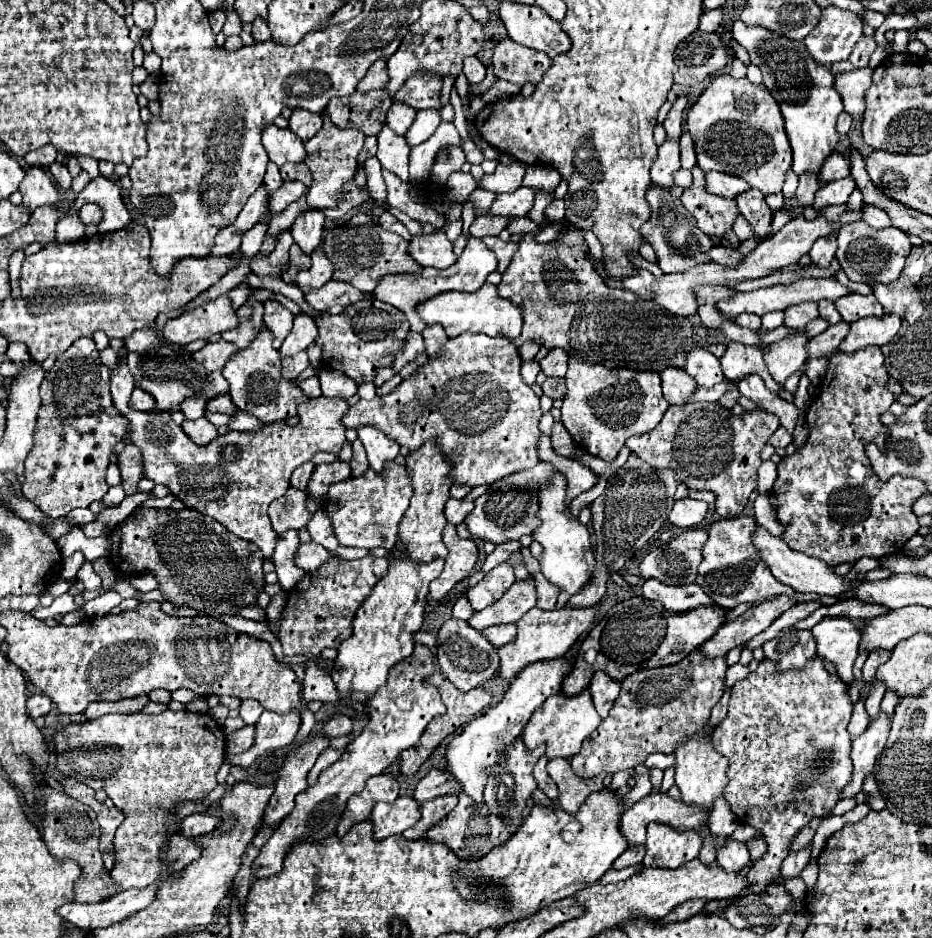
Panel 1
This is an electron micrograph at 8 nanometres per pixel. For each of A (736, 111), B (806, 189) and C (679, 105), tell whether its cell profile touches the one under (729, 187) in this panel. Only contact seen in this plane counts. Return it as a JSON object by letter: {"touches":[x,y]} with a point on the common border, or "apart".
{"A":{"touches":[731,174]},"B":"apart","C":"apart"}

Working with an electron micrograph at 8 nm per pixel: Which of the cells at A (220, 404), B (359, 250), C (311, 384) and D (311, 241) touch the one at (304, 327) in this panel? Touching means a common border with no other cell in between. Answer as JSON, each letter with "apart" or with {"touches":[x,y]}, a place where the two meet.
{"A":"apart","B":"apart","C":"apart","D":"apart"}

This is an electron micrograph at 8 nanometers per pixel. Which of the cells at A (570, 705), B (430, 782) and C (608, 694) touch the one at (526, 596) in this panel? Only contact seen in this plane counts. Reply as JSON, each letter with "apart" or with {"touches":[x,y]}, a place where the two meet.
{"A":"apart","B":"apart","C":"apart"}

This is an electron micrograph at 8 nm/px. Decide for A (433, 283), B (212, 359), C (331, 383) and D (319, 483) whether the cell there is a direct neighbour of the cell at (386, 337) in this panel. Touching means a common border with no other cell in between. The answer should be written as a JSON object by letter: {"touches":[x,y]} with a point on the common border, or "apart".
{"A":{"touches":[397,308]},"B":"apart","C":{"touches":[341,372]},"D":"apart"}

